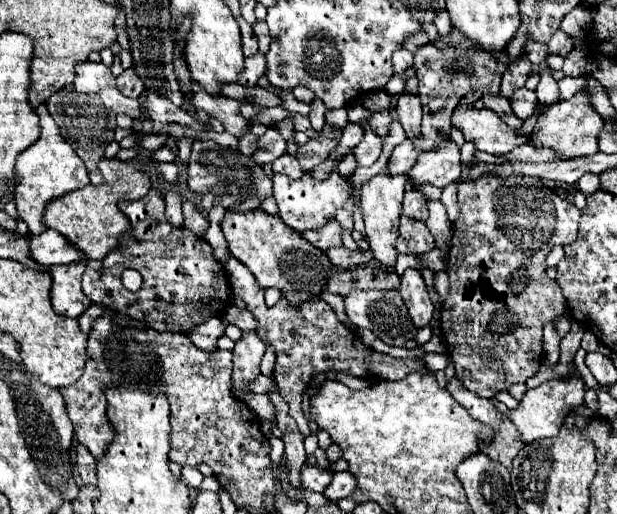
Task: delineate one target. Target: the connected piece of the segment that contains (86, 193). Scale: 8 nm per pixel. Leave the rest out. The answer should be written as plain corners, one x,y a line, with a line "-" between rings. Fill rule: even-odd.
103,158
99,164
101,164
101,174
103,174
103,184
99,186
89,184
81,190
65,194
63,198
55,198
45,206
45,212
43,212
45,228
51,228
63,234
71,244
77,246
77,250
85,258
93,258
93,260
101,260
113,248
117,248
121,232
129,230
129,220
127,216
123,216
123,212
119,212
117,202
139,200
151,190
151,182
147,174
139,172
133,164
117,160
117,158
113,160

